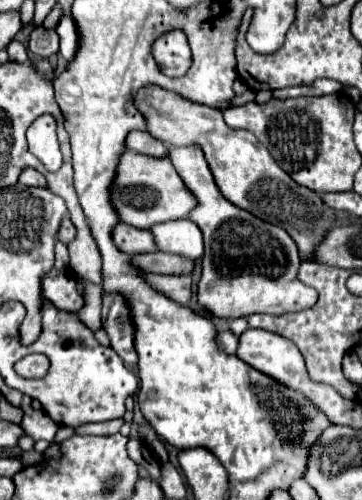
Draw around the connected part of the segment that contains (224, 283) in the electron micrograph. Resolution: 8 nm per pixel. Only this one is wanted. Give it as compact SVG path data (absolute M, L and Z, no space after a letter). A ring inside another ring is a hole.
M170 147L168 159L198 199L198 207L190 213L190 219L204 235L198 303L220 319L248 317L254 313L282 315L312 307L318 299L318 291L298 279L300 257L292 237L284 229L266 223L226 201L214 183L200 147ZM264 261L268 261L268 265L264 265Z

